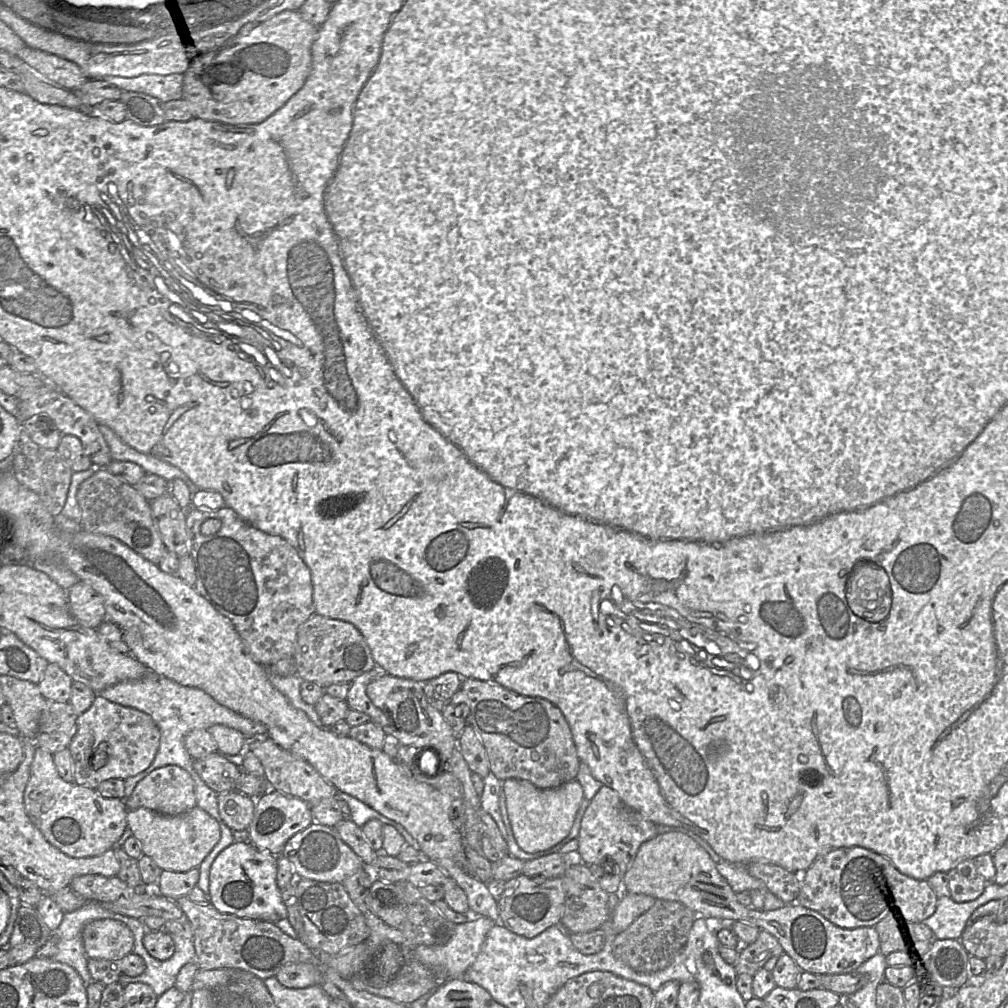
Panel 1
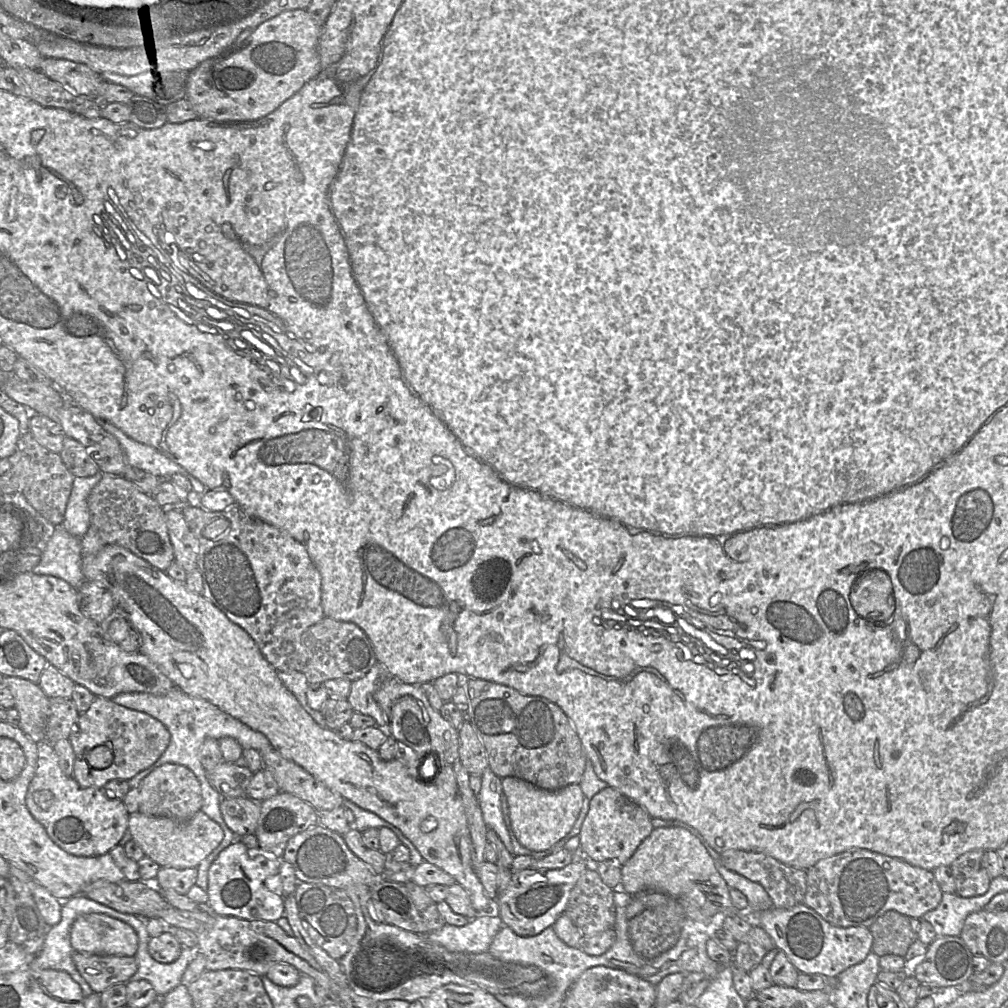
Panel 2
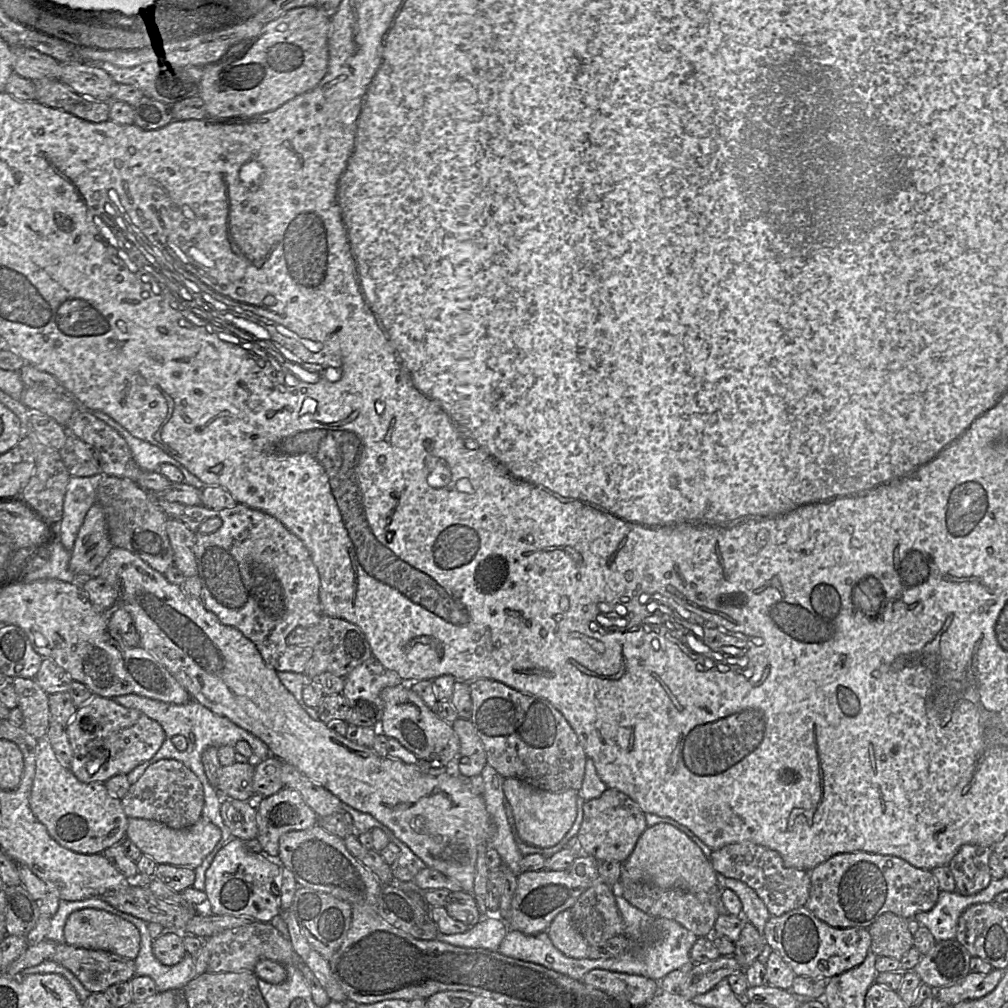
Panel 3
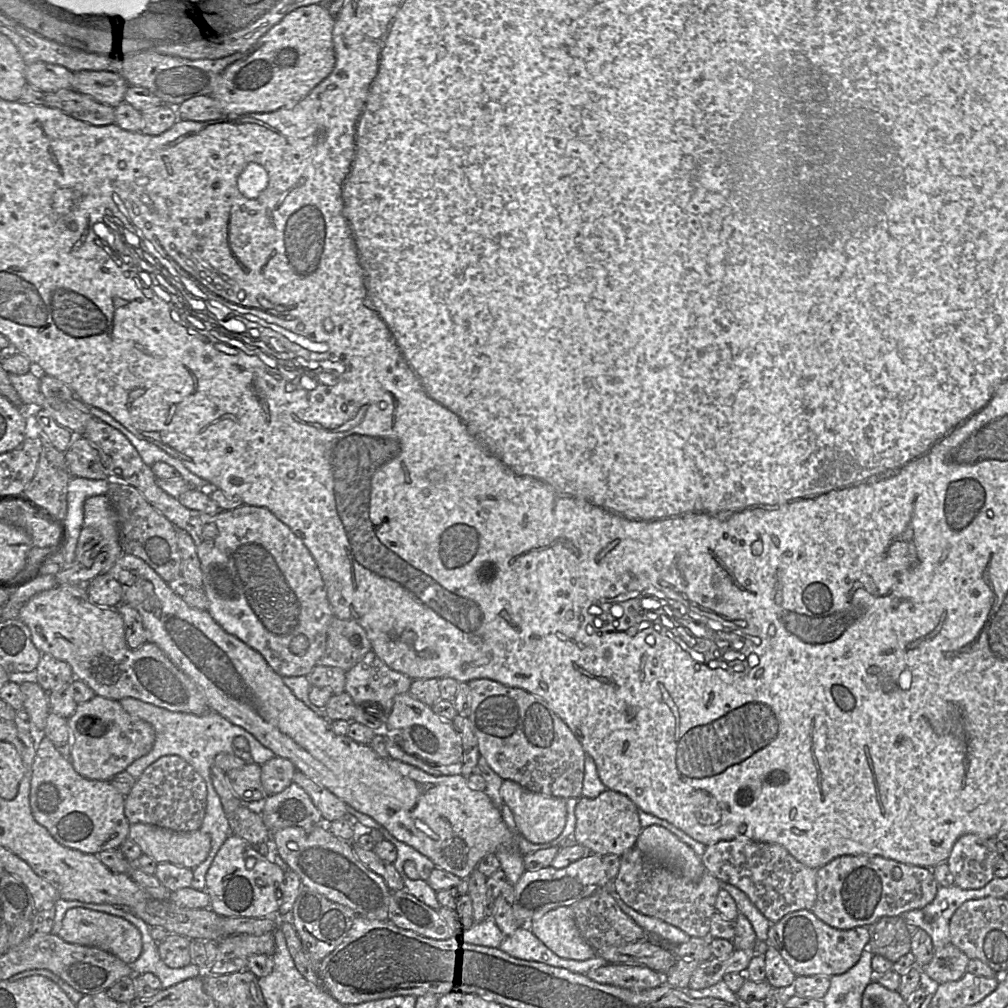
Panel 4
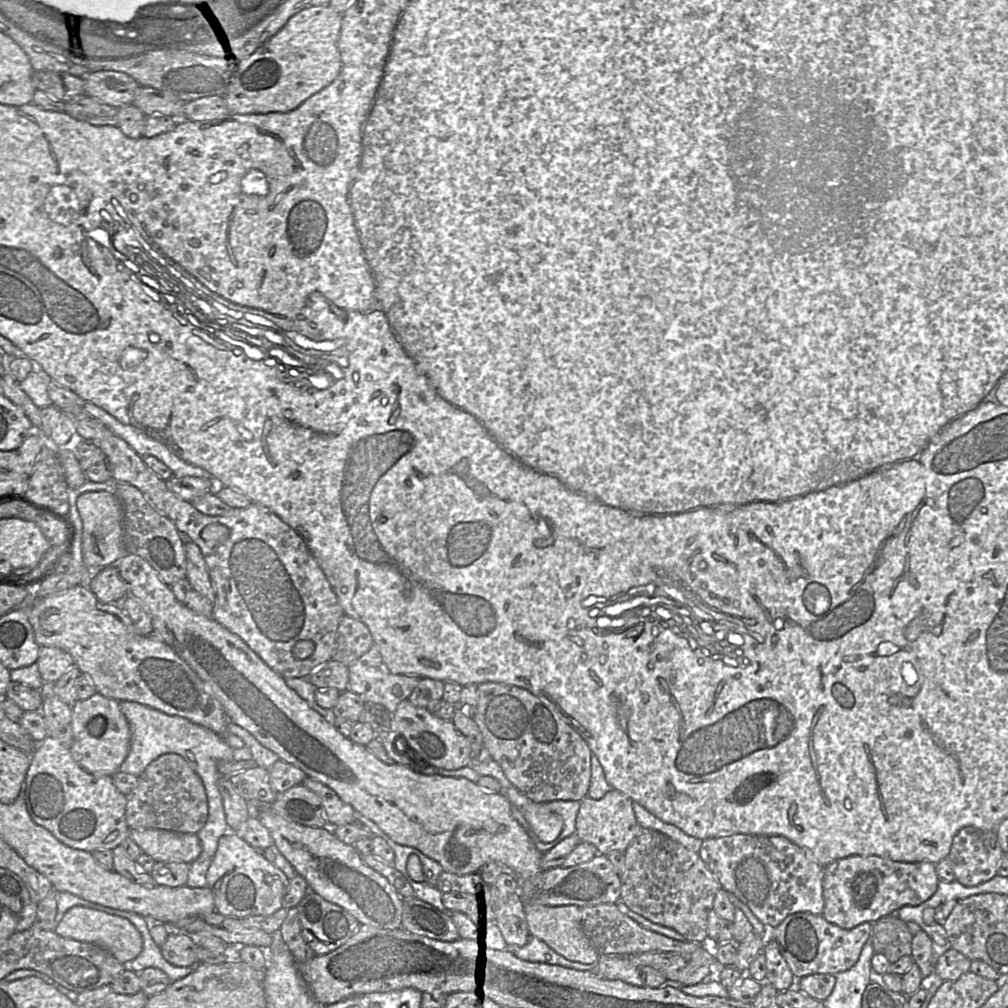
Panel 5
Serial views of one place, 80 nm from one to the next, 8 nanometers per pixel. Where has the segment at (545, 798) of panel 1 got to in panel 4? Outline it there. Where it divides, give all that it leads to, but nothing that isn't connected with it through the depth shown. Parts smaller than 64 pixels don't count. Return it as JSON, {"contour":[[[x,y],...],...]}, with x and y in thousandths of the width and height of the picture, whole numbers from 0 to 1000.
{"contour":[[[502,773],[496,782],[500,798],[507,803],[512,816],[512,824],[528,836],[539,837],[546,835],[558,826],[563,811],[562,794],[558,791],[543,790],[524,784]]]}

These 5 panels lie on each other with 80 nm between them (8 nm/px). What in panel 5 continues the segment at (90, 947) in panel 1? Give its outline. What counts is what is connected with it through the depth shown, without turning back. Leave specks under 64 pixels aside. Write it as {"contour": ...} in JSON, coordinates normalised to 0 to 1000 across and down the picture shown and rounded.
{"contour":[[[81,899],[68,902],[54,924],[63,931],[98,938],[125,958],[140,945],[142,940],[141,928],[128,913]]]}

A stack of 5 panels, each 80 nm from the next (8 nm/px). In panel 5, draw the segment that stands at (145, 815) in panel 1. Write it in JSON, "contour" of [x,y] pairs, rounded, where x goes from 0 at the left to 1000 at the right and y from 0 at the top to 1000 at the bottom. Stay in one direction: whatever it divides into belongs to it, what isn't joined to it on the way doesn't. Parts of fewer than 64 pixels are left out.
{"contour":[[[129,822],[128,829],[141,846],[154,855],[182,855],[188,857],[200,844],[195,827],[166,824],[164,822]]]}

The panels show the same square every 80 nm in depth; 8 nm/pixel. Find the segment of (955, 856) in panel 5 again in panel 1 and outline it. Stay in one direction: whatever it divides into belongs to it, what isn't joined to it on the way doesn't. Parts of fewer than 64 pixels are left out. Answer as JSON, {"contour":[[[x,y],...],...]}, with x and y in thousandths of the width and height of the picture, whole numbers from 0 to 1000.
{"contour":[[[958,852],[940,864],[942,890],[948,895],[969,892],[976,884],[979,874],[969,864],[966,852]]]}

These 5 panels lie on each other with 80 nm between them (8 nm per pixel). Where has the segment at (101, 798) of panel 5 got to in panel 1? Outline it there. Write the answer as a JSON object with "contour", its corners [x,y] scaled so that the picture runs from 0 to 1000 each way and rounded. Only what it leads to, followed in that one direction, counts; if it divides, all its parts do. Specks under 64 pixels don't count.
{"contour":[[[37,740],[24,799],[28,811],[47,834],[73,851],[97,849],[113,841],[127,820],[123,793],[104,791],[95,783],[64,775],[56,763],[53,748]]]}

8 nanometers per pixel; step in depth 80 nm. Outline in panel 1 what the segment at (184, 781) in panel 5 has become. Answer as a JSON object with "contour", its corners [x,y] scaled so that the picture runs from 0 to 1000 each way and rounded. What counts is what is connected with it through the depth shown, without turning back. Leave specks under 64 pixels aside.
{"contour":[[[175,759],[150,765],[123,794],[127,804],[146,802],[169,810],[185,807],[195,800],[191,772]]]}

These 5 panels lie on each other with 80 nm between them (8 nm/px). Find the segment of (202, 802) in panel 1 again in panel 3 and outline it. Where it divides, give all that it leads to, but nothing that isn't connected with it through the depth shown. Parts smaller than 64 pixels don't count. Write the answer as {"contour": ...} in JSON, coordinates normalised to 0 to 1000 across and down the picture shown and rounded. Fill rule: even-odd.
{"contour":[[[125,688],[110,693],[114,694],[117,698],[123,701],[136,703],[142,706],[148,712],[156,715],[161,720],[164,726],[163,736],[155,746],[155,748],[149,754],[138,758],[126,768],[126,772],[129,778],[134,777],[141,770],[148,759],[160,753],[173,753],[181,756],[191,767],[193,767],[193,769],[200,777],[202,784],[202,800],[200,804],[200,812],[214,818],[216,821],[218,821],[220,826],[218,834],[215,836],[210,845],[203,850],[201,855],[196,860],[192,862],[193,874],[190,880],[195,883],[202,884],[205,862],[208,860],[216,844],[222,838],[224,838],[231,831],[231,829],[226,820],[223,818],[219,810],[220,790],[217,788],[216,784],[209,780],[202,765],[199,753],[200,747],[208,740],[213,740],[215,742],[222,739],[233,741],[234,737],[239,734],[247,737],[251,745],[251,750],[255,753],[262,754],[267,749],[269,749],[269,746],[266,740],[259,733],[249,728],[245,724],[239,722],[228,713],[212,707],[192,693],[189,693],[183,698],[166,697],[136,688]],[[176,729],[180,729],[185,732],[186,742],[183,745],[176,744],[172,738],[171,733]]]}

